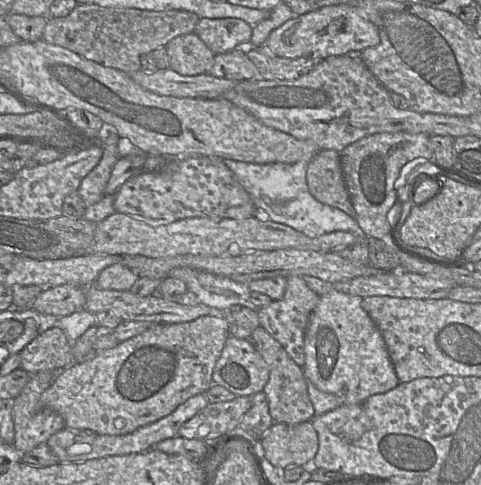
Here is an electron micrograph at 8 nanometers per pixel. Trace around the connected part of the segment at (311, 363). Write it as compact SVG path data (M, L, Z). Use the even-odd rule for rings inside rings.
M332 288L320 296L305 332L304 376L320 391L338 396L343 405L361 403L400 383L383 336L362 308L362 299Z

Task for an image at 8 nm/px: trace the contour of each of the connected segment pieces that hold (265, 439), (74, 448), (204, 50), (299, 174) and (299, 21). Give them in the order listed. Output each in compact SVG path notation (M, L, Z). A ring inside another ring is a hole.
M311 421L300 424L273 423L261 439L264 455L275 467L304 466L314 461L318 435Z
M206 392L195 395L181 404L174 412L135 431L124 435L104 435L89 430L64 427L49 437L46 444L60 463L83 463L107 456L143 453L156 443L178 435L181 426L209 404Z
M194 33L177 36L167 45L169 67L183 76L207 73L215 54Z
M305 155L301 160L292 164L255 164L230 159L223 159L223 162L234 173L237 180L250 194L257 211L259 213L261 212L262 216L264 216L266 219L285 224L308 237L318 237L334 231L345 231L353 233L359 239L373 238L365 236L355 218L338 208L322 204L310 194L306 180L306 169L311 158L311 155Z
M355 2L325 6L302 15L295 15L274 29L265 44L273 55L283 58L306 57L320 61L331 56L355 55L375 47L380 37L377 27L358 9Z

